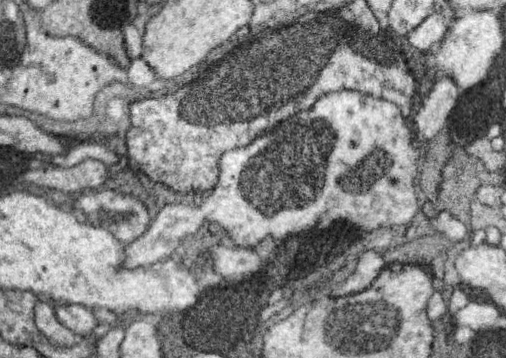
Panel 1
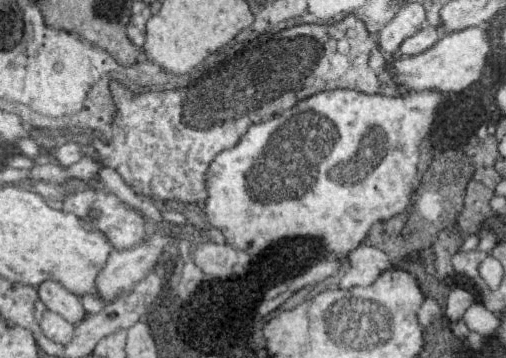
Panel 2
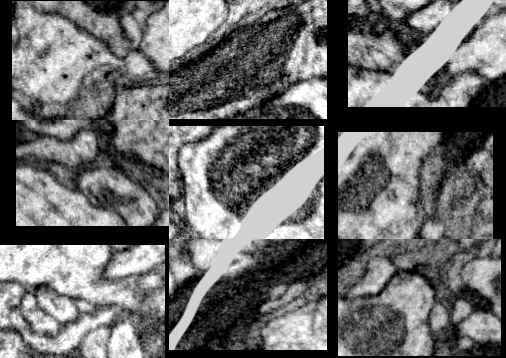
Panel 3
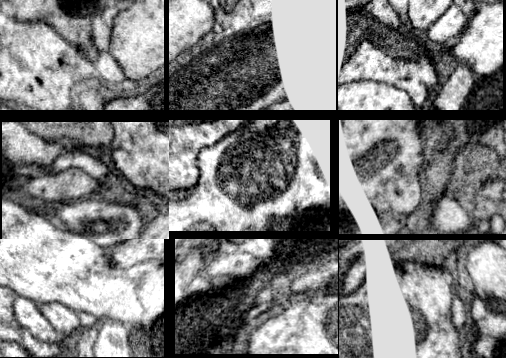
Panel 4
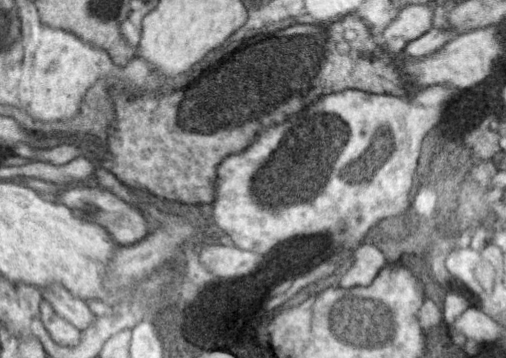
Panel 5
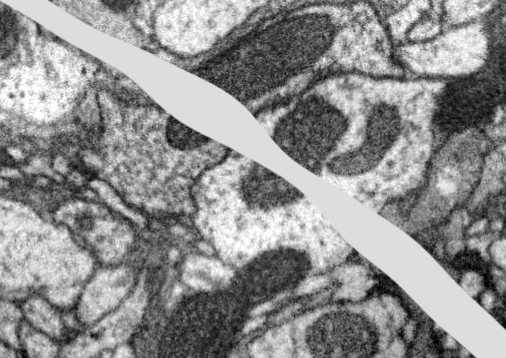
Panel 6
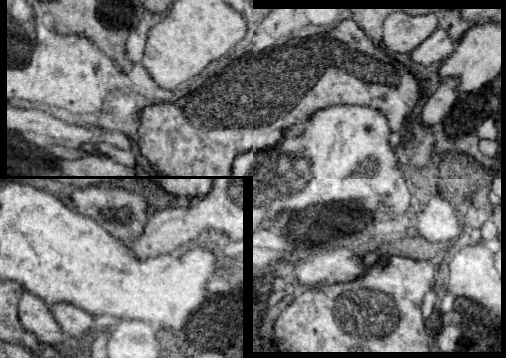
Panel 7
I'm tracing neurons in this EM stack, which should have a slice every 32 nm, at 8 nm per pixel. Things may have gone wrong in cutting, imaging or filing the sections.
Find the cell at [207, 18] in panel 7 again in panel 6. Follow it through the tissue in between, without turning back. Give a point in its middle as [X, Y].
[212, 0]

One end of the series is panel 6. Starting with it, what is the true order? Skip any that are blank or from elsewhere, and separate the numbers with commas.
6, 2, 5, 3, 1, 4, 7

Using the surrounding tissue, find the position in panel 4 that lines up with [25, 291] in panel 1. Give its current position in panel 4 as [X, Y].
[2, 287]

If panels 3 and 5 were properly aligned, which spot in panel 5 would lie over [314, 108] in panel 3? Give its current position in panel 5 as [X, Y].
[344, 116]

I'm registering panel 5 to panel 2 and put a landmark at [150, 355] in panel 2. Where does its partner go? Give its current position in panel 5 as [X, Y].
[154, 354]

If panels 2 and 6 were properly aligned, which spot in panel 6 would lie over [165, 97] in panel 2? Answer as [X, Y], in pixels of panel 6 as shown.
[151, 116]

